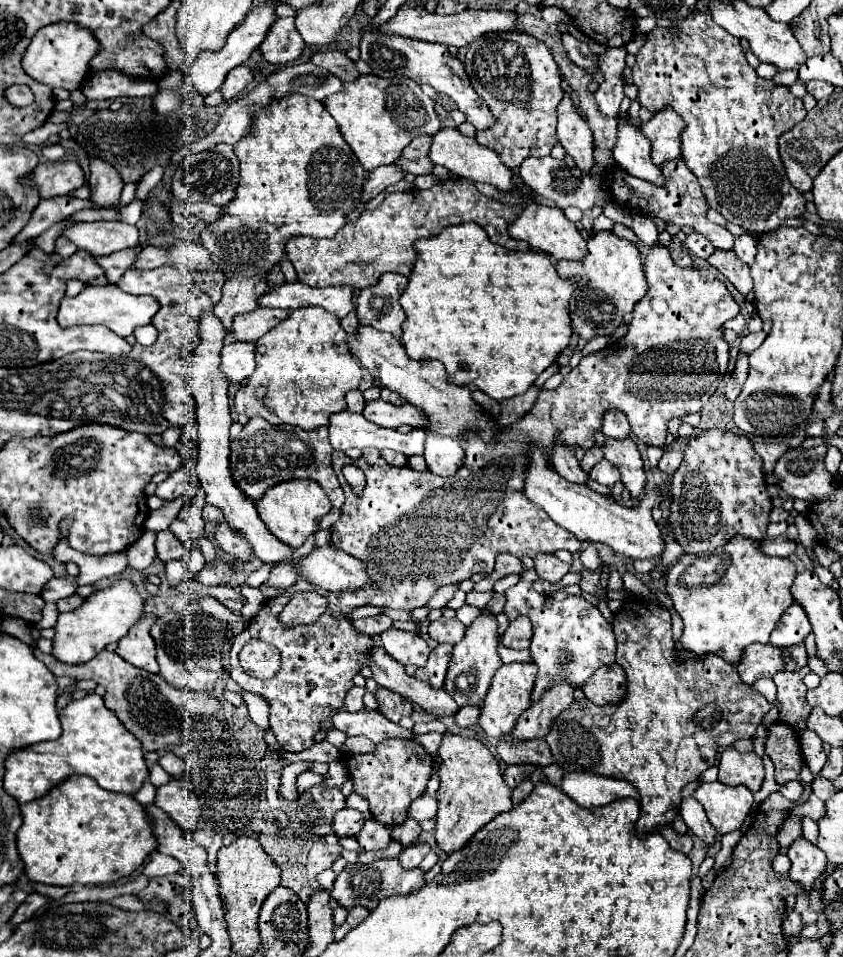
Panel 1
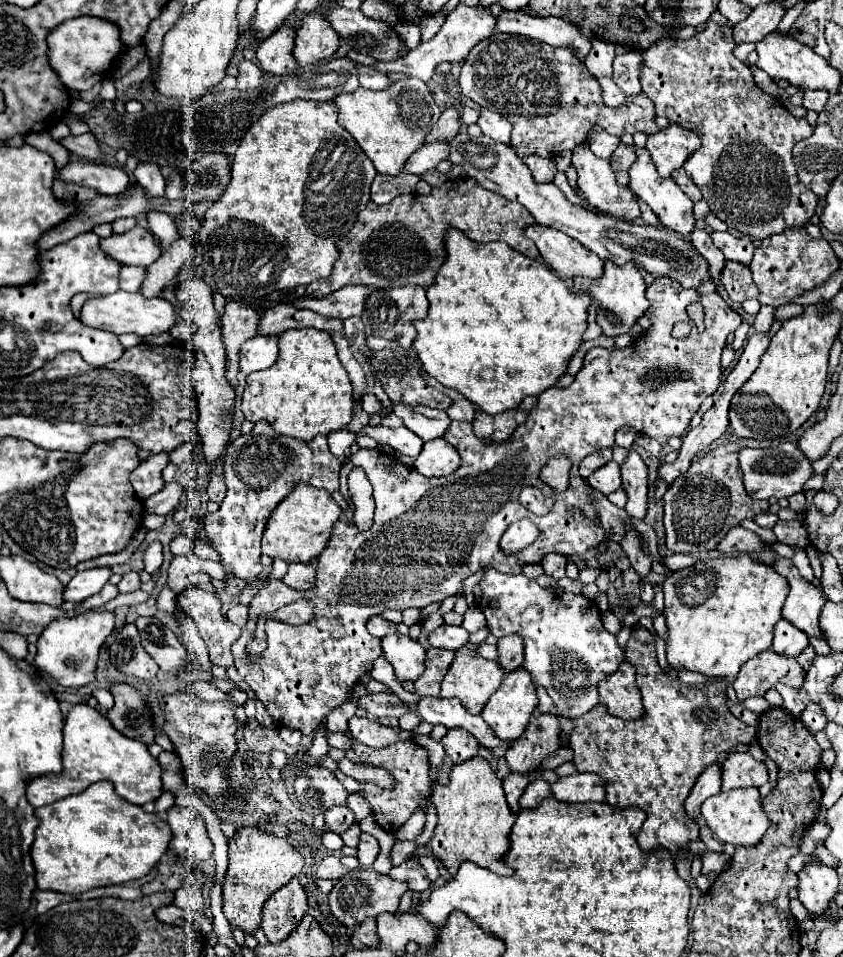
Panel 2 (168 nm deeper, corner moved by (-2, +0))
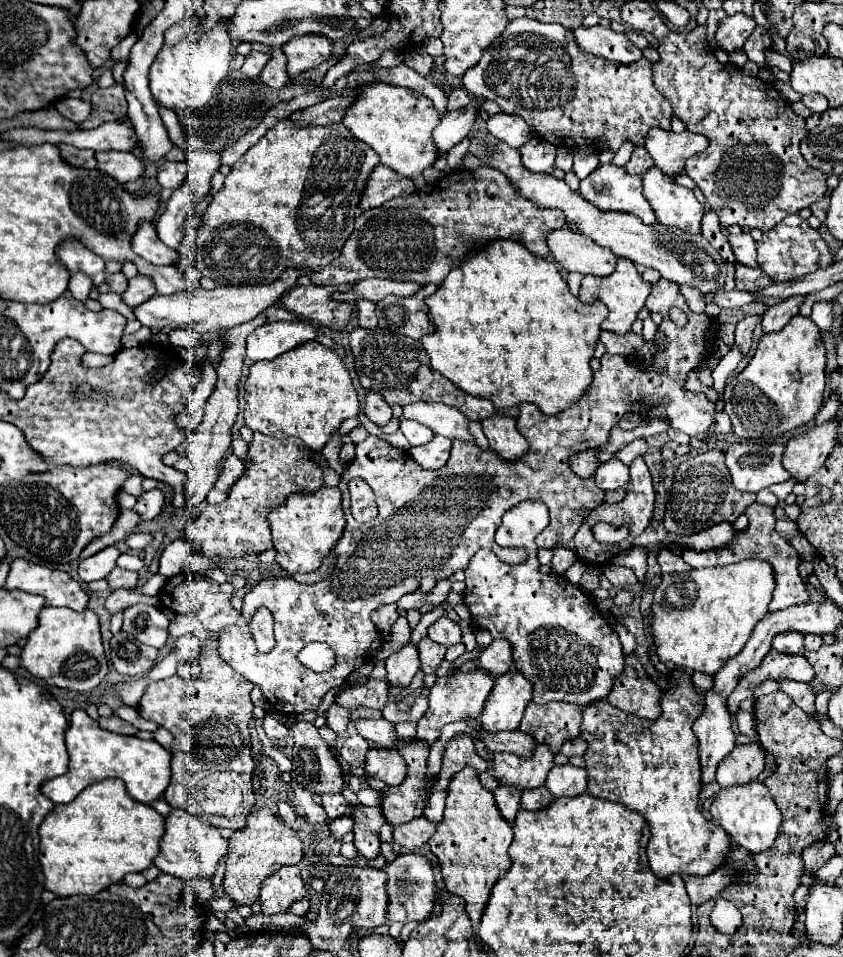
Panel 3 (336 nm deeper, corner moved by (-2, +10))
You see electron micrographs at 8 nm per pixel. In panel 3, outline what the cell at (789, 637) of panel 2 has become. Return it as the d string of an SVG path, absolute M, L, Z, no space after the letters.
M791 631L789 633L781 633L773 641L773 649L777 653L791 653L791 655L801 653L803 651L803 635L791 633Z

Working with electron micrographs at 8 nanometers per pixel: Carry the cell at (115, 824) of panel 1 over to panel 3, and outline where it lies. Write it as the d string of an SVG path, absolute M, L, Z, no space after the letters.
M103 779L93 783L75 801L67 805L55 805L55 809L43 819L39 827L39 863L45 875L45 889L57 897L95 895L113 883L121 883L127 873L141 873L153 863L153 859L159 855L159 841L163 833L165 817L161 817L153 807L133 801L125 791L123 781Z

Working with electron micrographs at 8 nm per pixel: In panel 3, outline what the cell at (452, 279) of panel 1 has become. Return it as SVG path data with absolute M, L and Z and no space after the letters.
M493 241L493 245L485 245L483 249L471 253L465 263L461 267L455 267L447 279L439 285L437 293L433 293L431 297L427 297L427 307L429 307L429 317L433 319L435 323L435 333L427 335L421 339L423 343L423 349L427 351L429 359L431 359L431 369L439 371L443 377L447 377L453 385L457 385L459 389L463 389L465 393L469 395L475 395L475 397L485 397L489 401L493 401L495 409L509 409L513 405L519 405L519 403L533 403L539 407L541 413L545 415L557 415L561 413L563 409L571 407L573 403L577 403L583 395L583 391L587 391L587 387L591 385L591 379L593 379L593 371L589 367L589 361L593 359L593 351L595 351L595 345L599 341L599 333L601 333L601 323L607 319L607 307L603 303L593 303L593 305L585 305L581 303L577 297L573 297L569 293L569 287L567 283L563 281L559 269L555 267L555 263L543 259L543 257L535 257L533 253L529 253L521 243L517 241Z

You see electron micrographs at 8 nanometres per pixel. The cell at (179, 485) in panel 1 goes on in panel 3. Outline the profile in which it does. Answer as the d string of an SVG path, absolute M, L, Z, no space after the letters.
M151 489L151 491L139 495L133 509L135 509L135 513L139 513L139 517L143 517L143 521L151 521L161 513L163 503L165 503L163 493L159 489Z

